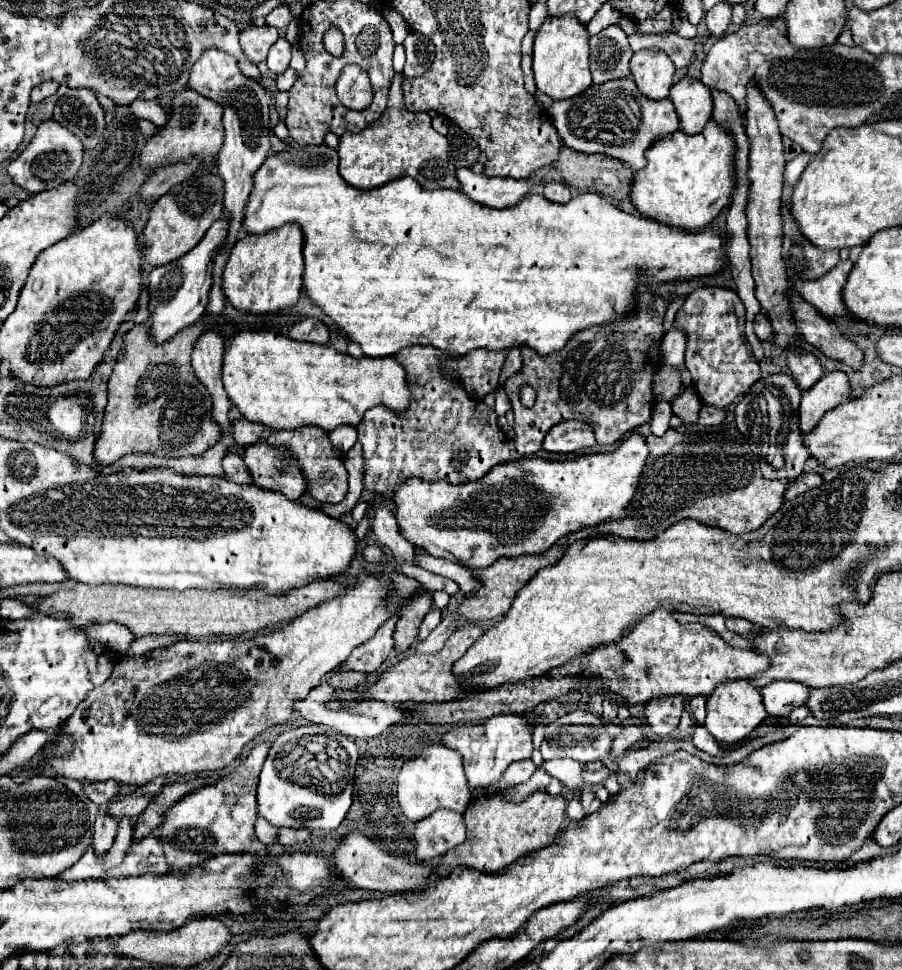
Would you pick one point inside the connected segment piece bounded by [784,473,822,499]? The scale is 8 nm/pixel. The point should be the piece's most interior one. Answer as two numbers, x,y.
806,481

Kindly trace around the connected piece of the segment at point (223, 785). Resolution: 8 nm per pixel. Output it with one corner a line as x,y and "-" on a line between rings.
272,739
260,741
248,753
248,757
228,775
220,777
212,785
204,785
186,797
182,797
176,805
172,805
164,813
162,829
162,845
166,859
170,863
170,871
188,871
196,865
202,865
206,859
218,853
252,853
260,857
270,857
262,847
254,833
256,813
256,783
262,769
262,763
268,755

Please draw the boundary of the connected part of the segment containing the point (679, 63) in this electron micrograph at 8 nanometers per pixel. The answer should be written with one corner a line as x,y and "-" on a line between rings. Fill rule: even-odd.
634,33
628,37
630,47
634,51
640,49
660,49
664,53
670,55
670,59
674,61
676,69
682,69
690,63
690,59
694,57
694,49
696,49
696,41
684,39
676,33
664,33
664,35
640,35

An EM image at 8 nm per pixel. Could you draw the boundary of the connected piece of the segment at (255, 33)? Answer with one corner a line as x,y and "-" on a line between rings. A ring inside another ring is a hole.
246,27
242,33
240,33
240,39
242,39
242,51
246,53
246,57
252,61
252,63
260,63
260,61
266,61
268,57
268,51
270,47
276,43
276,39
280,37
278,29
276,27

